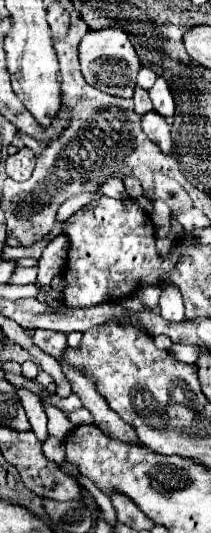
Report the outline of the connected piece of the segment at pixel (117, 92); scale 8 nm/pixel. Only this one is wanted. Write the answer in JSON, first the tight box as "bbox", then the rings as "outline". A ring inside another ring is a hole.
{"bbox":[80,28,142,98],"outline":[[[102,28],[98,32],[88,32],[80,42],[80,64],[86,82],[94,88],[112,96],[132,98],[136,88],[136,76],[142,64],[130,38],[120,28]]]}

